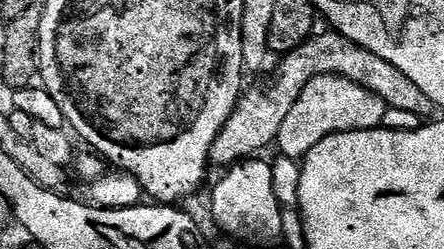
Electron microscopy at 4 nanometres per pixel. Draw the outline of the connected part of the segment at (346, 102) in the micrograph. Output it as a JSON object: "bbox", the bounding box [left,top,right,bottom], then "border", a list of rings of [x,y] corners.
{"bbox":[274,77,385,159],"border":[[[315,77],[310,83],[306,83],[301,89],[292,106],[282,119],[282,127],[278,131],[274,145],[280,148],[288,157],[302,159],[309,150],[313,149],[322,139],[326,139],[335,133],[349,133],[350,131],[362,131],[363,129],[374,129],[381,124],[385,110],[381,102],[371,95],[360,95],[364,97],[328,97],[329,78]]]}

